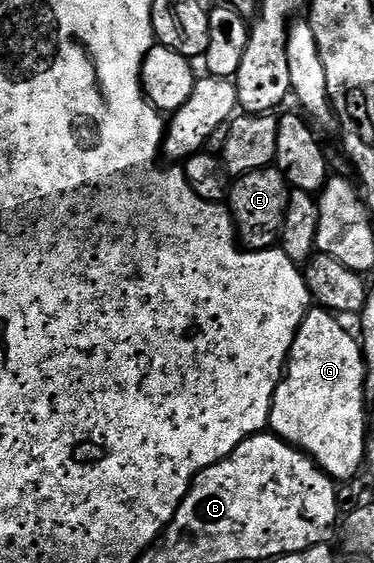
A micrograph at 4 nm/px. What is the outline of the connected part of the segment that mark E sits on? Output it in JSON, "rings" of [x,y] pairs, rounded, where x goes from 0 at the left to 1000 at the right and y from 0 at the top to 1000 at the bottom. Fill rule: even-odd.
{"rings":[[[735,293],[658,306],[623,321],[604,364],[620,375],[620,391],[631,398],[639,428],[660,442],[725,444],[746,432],[749,414],[759,409],[773,343],[773,327]]]}

